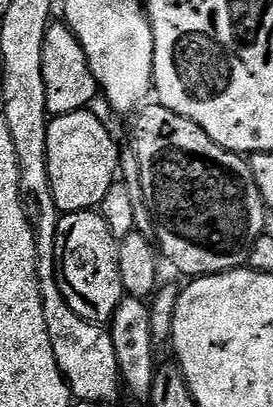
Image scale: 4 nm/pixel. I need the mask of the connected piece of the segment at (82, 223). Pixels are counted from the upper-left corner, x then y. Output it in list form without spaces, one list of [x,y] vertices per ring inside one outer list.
[[[94,210],[88,212],[67,212],[59,219],[56,234],[56,278],[60,286],[60,294],[64,294],[64,302],[93,324],[105,325],[114,316],[114,311],[124,299],[120,282],[120,262],[118,261],[118,241],[112,230],[108,230],[108,222]]]

